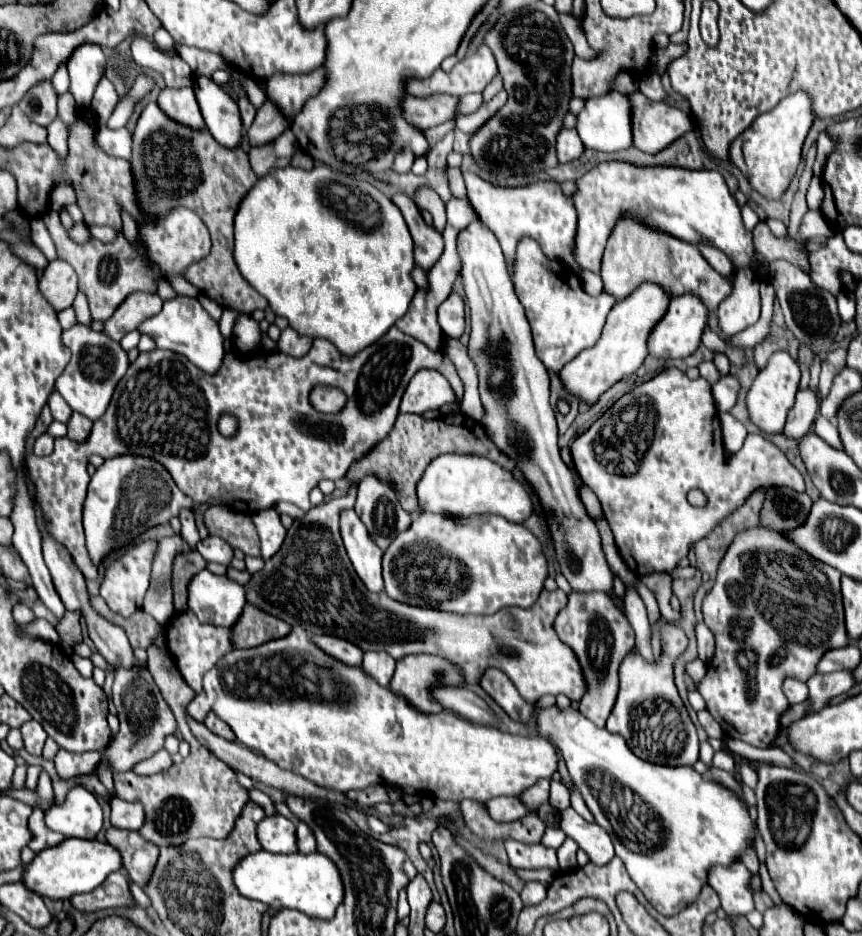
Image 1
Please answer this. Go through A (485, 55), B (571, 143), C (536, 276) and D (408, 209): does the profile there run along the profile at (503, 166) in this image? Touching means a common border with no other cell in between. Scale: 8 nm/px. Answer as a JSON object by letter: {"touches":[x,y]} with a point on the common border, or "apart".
{"A":{"touches":[491,51]},"B":{"touches":[555,143]},"C":"apart","D":"apart"}

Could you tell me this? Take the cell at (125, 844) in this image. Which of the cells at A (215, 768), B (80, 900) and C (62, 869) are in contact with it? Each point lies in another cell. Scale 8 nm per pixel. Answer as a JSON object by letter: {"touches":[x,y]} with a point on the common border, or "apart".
{"A":{"touches":[147,840]},"B":{"touches":[125,874]},"C":{"touches":[118,852]}}

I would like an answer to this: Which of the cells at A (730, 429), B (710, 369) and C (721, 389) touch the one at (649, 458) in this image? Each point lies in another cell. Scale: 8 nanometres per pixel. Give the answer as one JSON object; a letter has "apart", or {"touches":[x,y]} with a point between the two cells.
{"A":{"touches":[723,441]},"B":{"touches":[706,379]},"C":{"touches":[714,400]}}

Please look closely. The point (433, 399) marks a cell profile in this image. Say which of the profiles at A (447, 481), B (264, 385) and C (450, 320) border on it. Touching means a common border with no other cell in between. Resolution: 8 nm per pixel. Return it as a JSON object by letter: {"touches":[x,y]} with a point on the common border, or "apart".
{"A":"apart","B":{"touches":[442,375]},"C":"apart"}

